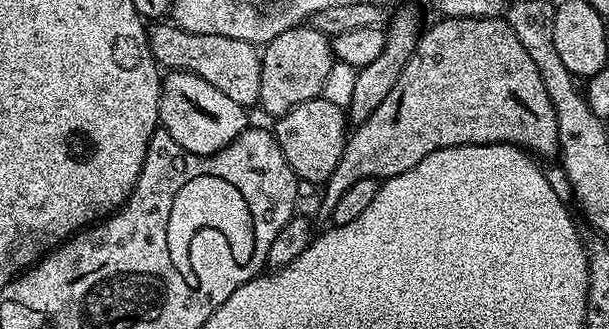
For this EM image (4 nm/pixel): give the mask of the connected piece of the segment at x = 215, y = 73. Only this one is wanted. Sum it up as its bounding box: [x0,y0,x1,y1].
[148,24,262,108]

